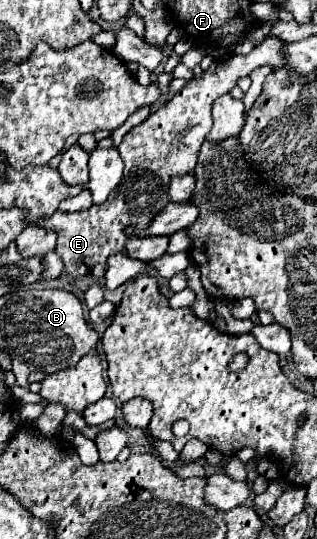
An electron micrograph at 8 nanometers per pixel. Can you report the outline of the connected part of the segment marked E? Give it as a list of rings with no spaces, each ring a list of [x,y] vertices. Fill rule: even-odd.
[[[266,39],[244,57],[226,55],[216,59],[200,79],[192,79],[180,93],[172,97],[172,101],[158,107],[138,127],[130,129],[124,135],[118,147],[118,153],[124,161],[124,179],[110,193],[108,201],[104,201],[102,205],[92,205],[86,211],[78,211],[78,213],[56,211],[46,219],[34,221],[36,227],[50,229],[58,235],[56,253],[64,261],[66,267],[64,271],[70,277],[80,279],[88,275],[94,265],[98,263],[106,265],[110,255],[122,253],[130,239],[138,239],[150,227],[152,219],[170,203],[168,197],[170,179],[186,173],[194,173],[200,147],[212,127],[210,109],[214,99],[228,93],[240,77],[250,75],[256,67],[282,65],[282,57],[278,55],[280,49],[282,43],[278,43],[276,39]],[[126,229],[132,229],[132,233],[128,235]]]

